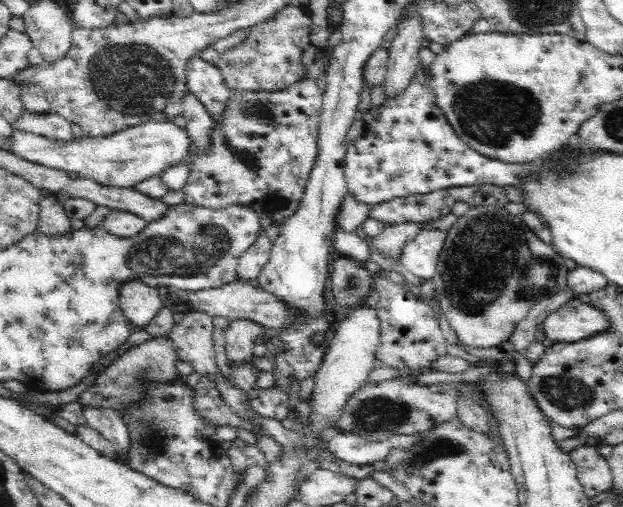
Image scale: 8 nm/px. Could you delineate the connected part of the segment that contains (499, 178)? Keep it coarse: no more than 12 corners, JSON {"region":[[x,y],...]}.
{"region":[[417,74],[347,144],[345,182],[377,205],[535,163],[464,144]]}

